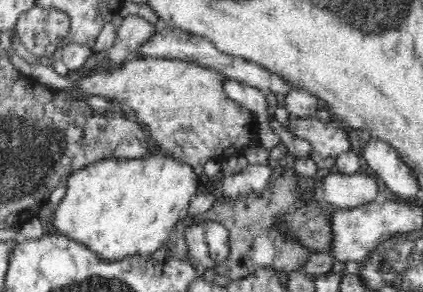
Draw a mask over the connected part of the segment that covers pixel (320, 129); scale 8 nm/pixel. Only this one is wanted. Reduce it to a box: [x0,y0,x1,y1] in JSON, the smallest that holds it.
[290,117,354,172]

